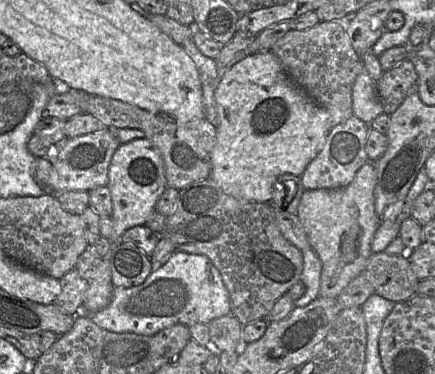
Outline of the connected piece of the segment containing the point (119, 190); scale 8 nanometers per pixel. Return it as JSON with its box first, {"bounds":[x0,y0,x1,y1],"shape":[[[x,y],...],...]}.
{"bounds":[108,138,168,243],"shape":[[[147,138],[133,139],[120,144],[115,150],[108,170],[108,189],[111,194],[113,211],[113,234],[111,243],[120,241],[123,233],[138,225],[145,225],[148,217],[156,211],[156,204],[160,196],[168,187],[164,161],[159,149]]]}

